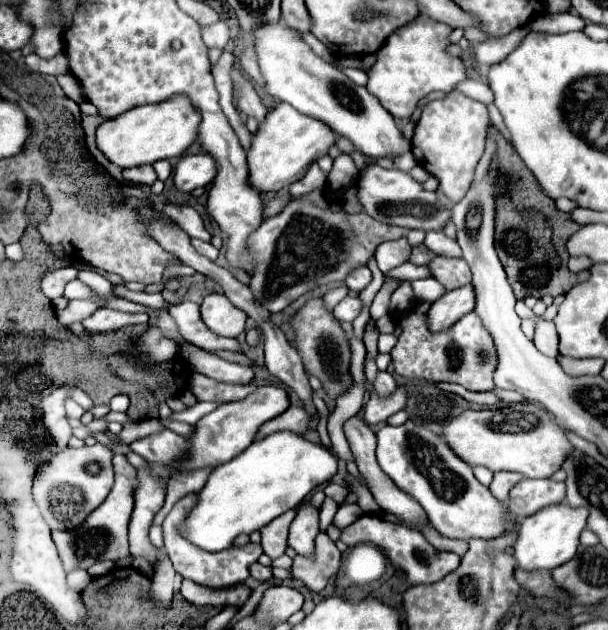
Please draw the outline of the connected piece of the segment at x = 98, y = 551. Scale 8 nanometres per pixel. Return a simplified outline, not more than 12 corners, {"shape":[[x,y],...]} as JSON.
{"shape":[[114,456],[114,486],[76,530],[52,530],[66,572],[128,552],[136,474]]}

